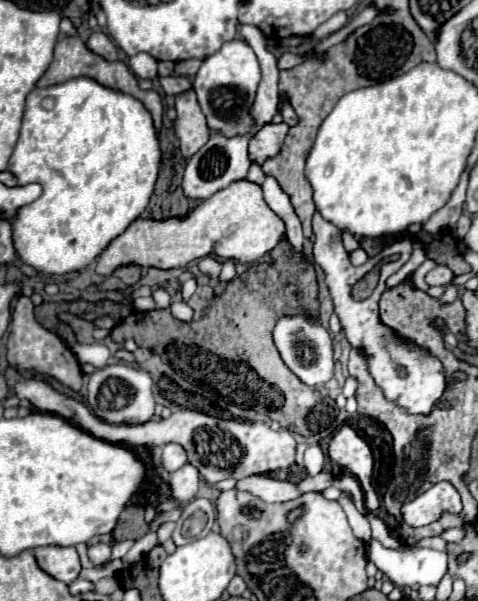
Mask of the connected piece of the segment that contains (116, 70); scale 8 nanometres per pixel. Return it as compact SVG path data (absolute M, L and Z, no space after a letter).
M73 36L73 38L63 38L57 42L55 46L55 60L51 62L51 66L47 68L47 72L43 74L43 78L37 82L37 86L53 86L53 84L61 84L61 82L67 82L71 78L79 78L79 76L87 76L87 78L93 78L95 82L99 82L101 86L105 88L113 88L113 90L119 90L119 92L125 92L133 98L137 98L139 102L143 102L143 106L151 112L153 116L153 126L155 130L159 132L161 130L161 114L163 114L163 106L161 106L161 98L155 90L141 90L137 86L137 80L133 76L133 72L123 64L123 62L105 62L103 58L99 58L97 54L93 54L79 36Z

